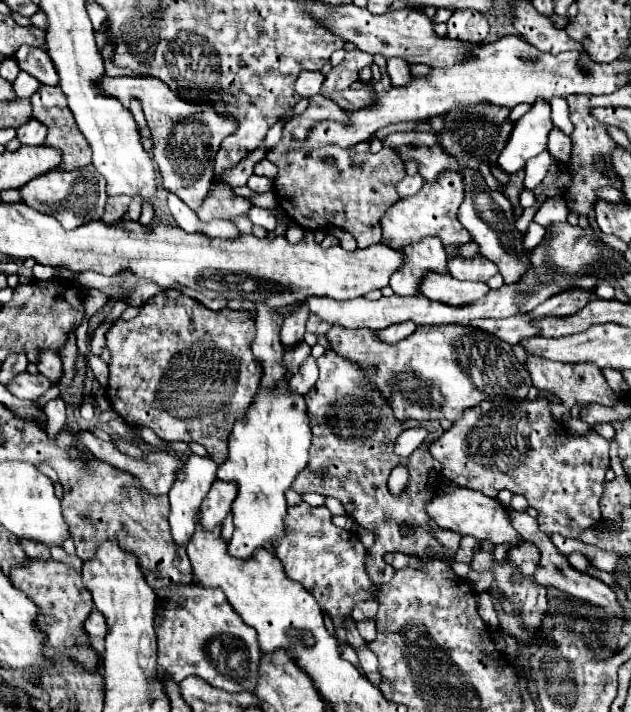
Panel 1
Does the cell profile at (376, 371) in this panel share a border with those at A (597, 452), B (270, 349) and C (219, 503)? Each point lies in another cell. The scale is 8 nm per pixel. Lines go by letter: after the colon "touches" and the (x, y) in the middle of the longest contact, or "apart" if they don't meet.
A: touches (466, 409)
B: apart
C: apart

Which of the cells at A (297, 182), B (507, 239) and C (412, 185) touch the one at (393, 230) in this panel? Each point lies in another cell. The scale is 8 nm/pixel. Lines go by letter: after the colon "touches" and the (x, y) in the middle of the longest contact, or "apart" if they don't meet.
A: touches (382, 217)
B: touches (460, 205)
C: touches (414, 193)

